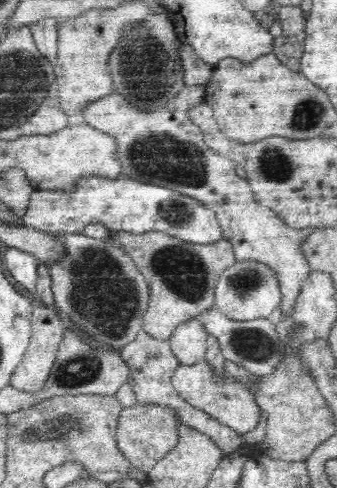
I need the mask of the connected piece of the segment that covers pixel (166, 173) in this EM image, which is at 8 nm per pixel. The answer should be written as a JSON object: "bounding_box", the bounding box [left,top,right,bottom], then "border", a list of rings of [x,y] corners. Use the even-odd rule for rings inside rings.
{"bounding_box":[81,85,315,315],"border":[[[186,85],[162,110],[144,112],[132,107],[122,94],[114,92],[88,104],[81,115],[85,126],[116,139],[121,176],[194,198],[214,211],[224,239],[233,244],[236,261],[257,260],[274,269],[282,293],[279,308],[282,315],[289,315],[295,307],[303,282],[311,272],[301,244],[315,229],[290,228],[272,209],[254,199],[250,184],[236,175],[233,160],[216,154],[208,147],[202,130],[189,118],[192,106],[204,102],[205,97],[204,87]]]}

